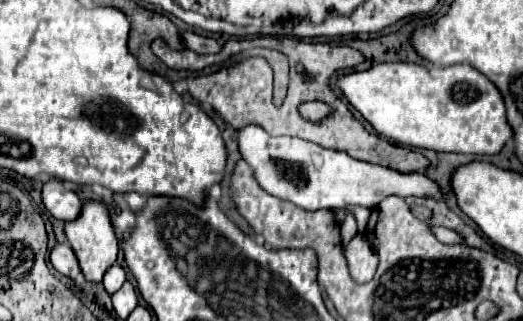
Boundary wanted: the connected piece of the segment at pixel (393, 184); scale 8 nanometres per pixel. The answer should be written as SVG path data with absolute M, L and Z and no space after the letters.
M259 125L241 127L237 133L239 153L253 169L257 183L271 195L291 201L301 209L347 209L349 205L373 209L389 195L441 199L437 183L423 173L399 173L389 167L353 159L343 151L325 149L299 137L273 137L265 133L265 129L259 129Z

